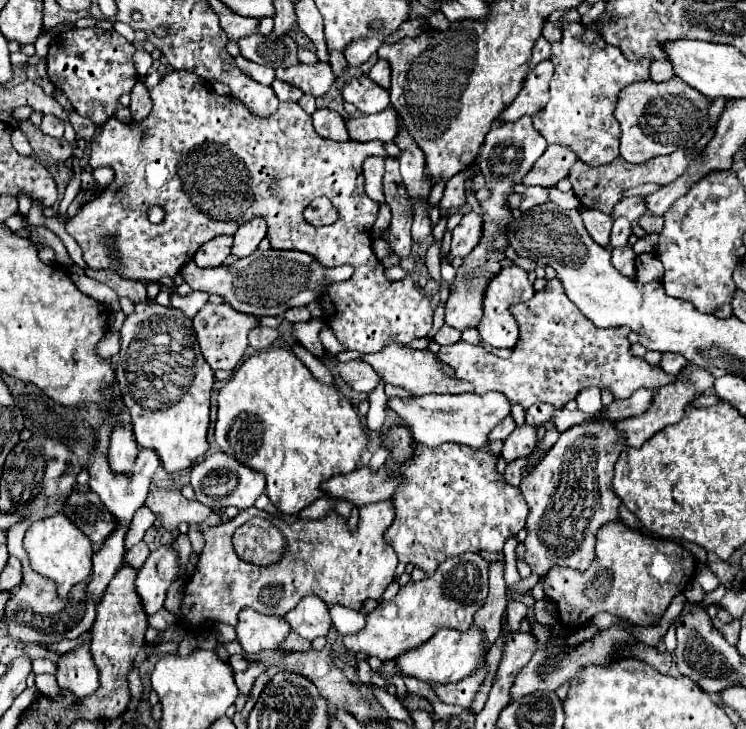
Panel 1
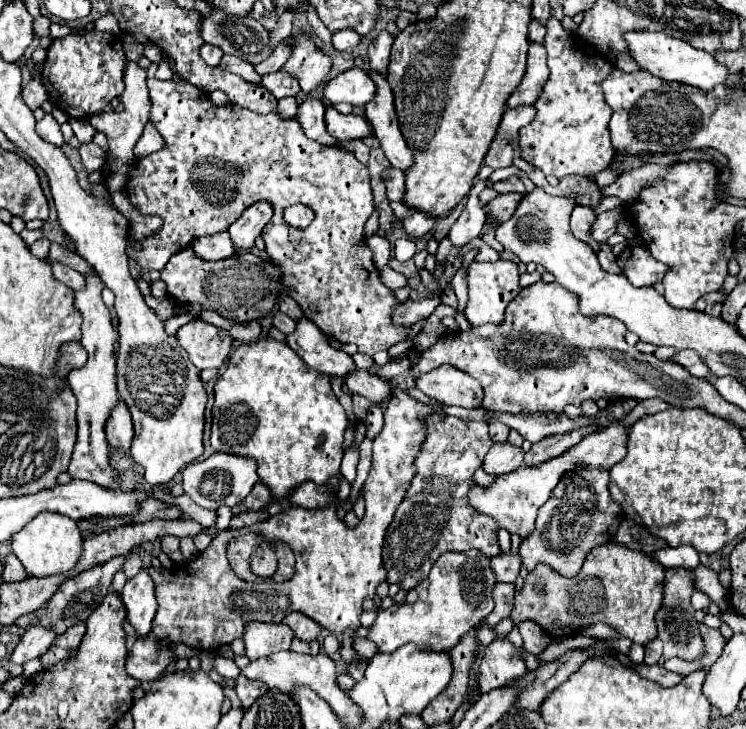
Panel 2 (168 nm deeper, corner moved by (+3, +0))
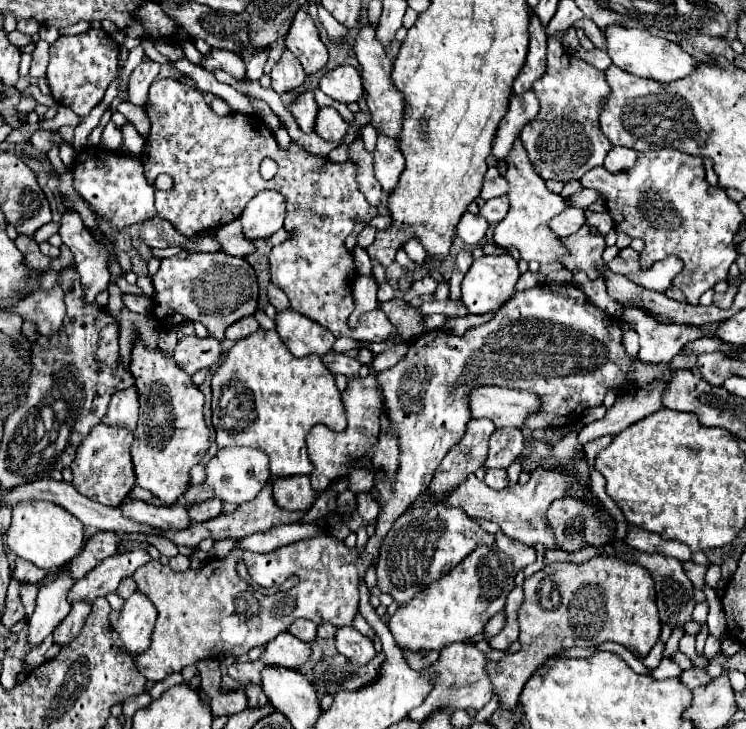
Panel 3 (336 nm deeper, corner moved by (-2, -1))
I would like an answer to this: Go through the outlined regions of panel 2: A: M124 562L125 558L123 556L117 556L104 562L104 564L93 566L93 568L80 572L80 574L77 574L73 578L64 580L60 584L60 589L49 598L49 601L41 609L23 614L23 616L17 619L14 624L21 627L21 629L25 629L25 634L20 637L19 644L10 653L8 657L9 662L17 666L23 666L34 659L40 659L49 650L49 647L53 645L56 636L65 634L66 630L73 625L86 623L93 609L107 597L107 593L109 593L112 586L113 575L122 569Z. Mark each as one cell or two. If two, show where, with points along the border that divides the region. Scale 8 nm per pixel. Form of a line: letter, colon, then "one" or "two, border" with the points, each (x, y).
A: two, border (25, 629), (30, 625), (37, 624), (48, 627), (56, 635)

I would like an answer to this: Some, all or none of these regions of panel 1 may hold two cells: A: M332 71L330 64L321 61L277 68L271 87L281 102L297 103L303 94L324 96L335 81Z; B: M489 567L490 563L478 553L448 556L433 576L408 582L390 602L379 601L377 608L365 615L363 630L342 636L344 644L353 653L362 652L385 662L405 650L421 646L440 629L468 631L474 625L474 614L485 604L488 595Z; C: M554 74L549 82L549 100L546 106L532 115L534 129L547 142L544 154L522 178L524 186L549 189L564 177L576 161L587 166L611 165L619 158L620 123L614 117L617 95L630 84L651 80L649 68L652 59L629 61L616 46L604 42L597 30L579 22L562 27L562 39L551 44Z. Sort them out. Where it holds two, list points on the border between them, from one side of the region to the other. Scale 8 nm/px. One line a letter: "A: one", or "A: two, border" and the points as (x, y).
A: two, border (275, 79), (287, 81), (295, 85), (303, 93)
B: one
C: two, border (547, 145), (563, 145), (577, 160)

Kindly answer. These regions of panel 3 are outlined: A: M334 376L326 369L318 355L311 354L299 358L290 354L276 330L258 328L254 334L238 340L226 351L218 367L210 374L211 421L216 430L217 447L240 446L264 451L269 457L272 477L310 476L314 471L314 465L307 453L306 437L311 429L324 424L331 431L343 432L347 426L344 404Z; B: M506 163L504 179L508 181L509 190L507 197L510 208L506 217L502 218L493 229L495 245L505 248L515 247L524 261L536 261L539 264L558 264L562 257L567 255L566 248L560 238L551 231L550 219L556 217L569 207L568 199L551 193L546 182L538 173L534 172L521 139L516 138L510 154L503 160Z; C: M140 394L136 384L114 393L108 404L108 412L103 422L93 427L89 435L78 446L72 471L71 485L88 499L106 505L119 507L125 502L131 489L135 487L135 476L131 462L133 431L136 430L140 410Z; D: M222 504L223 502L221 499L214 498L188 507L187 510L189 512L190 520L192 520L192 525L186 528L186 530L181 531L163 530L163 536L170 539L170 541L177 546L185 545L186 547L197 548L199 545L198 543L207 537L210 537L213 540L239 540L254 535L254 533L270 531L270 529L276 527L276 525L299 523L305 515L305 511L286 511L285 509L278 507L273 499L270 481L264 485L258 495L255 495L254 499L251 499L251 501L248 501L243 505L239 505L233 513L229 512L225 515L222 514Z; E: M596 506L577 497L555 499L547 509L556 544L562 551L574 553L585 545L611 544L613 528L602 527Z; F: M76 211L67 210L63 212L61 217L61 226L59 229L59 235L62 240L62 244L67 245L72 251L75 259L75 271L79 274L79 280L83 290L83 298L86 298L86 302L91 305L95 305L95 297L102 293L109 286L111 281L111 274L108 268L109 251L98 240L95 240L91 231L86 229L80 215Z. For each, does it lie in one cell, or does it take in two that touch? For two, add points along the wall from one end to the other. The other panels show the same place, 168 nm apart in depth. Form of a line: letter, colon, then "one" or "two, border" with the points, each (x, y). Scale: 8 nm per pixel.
A: one
B: one
C: two, border (103, 423), (123, 426), (132, 432)
D: two, border (223, 514), (208, 520), (192, 522)
E: one
F: one

